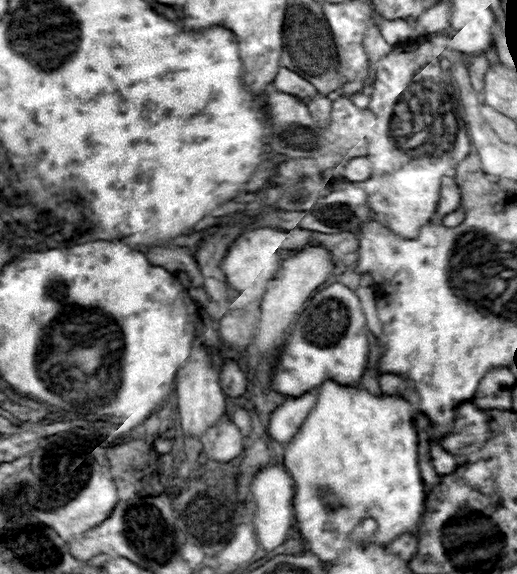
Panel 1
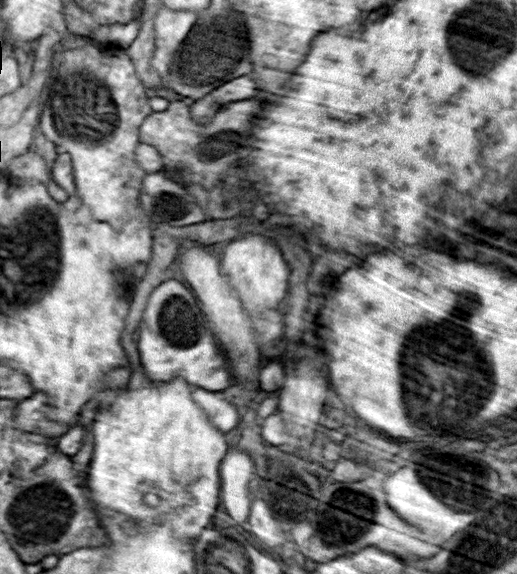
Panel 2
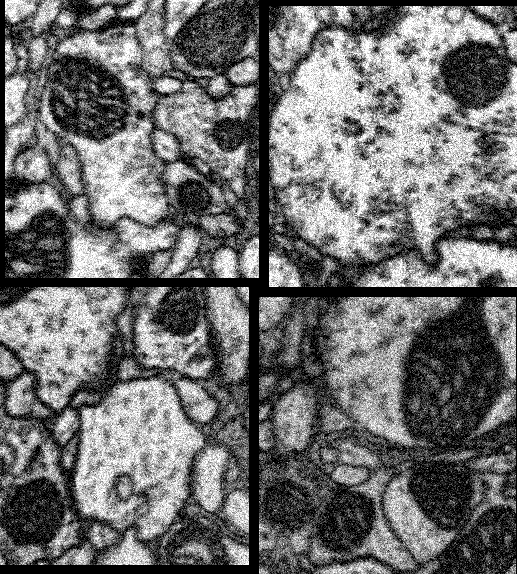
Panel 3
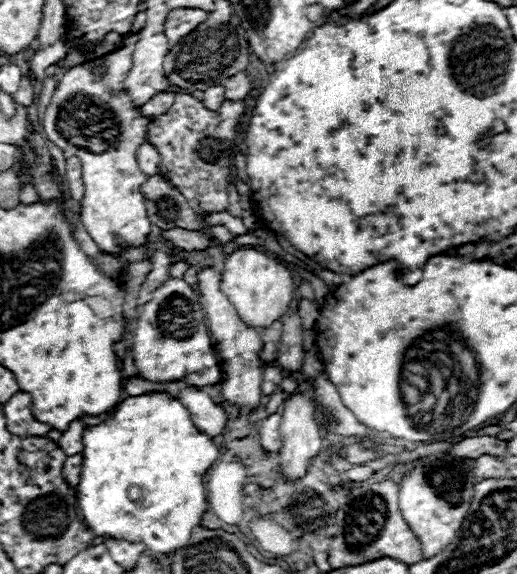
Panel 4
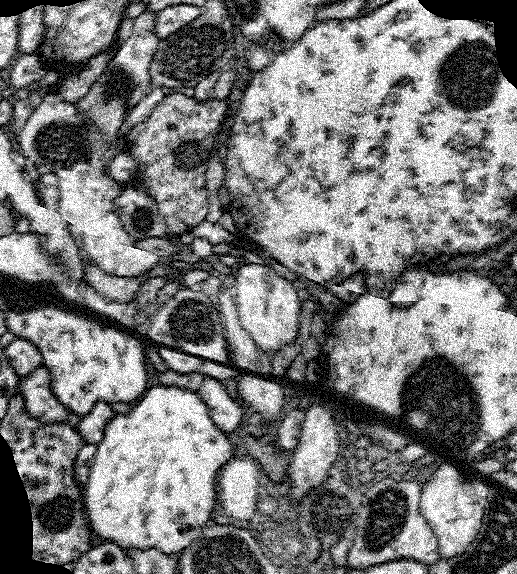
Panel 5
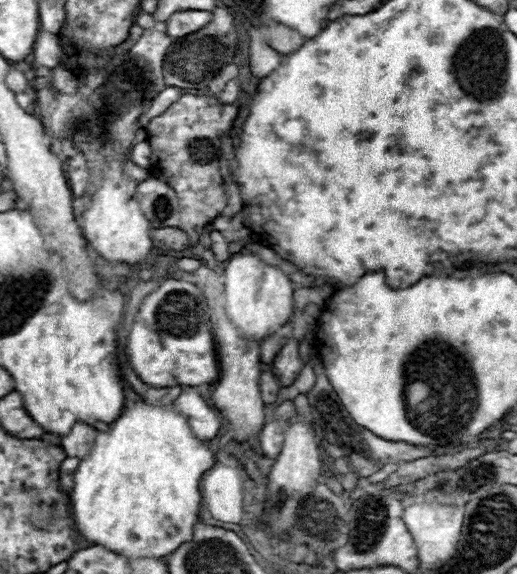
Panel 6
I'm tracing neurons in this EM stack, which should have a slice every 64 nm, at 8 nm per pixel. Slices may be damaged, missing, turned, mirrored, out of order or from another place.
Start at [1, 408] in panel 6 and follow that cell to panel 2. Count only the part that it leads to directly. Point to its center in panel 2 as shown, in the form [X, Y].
[33, 417]

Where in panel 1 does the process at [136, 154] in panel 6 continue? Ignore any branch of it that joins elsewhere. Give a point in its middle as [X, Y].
[356, 170]

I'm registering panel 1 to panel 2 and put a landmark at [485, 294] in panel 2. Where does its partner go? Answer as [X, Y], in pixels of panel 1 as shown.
[40, 282]

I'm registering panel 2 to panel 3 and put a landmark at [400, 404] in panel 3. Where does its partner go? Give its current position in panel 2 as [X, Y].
[397, 402]

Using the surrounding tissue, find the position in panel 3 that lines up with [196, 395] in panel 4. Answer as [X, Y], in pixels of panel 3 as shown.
[187, 388]

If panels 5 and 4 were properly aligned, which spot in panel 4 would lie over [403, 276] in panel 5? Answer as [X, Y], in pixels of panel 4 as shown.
[428, 270]

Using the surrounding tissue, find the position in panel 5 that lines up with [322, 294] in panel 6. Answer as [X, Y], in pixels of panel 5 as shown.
[327, 316]

